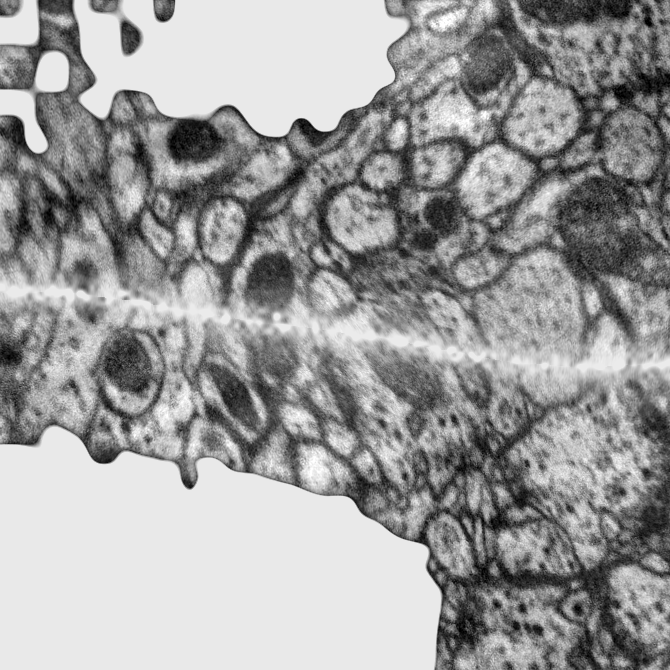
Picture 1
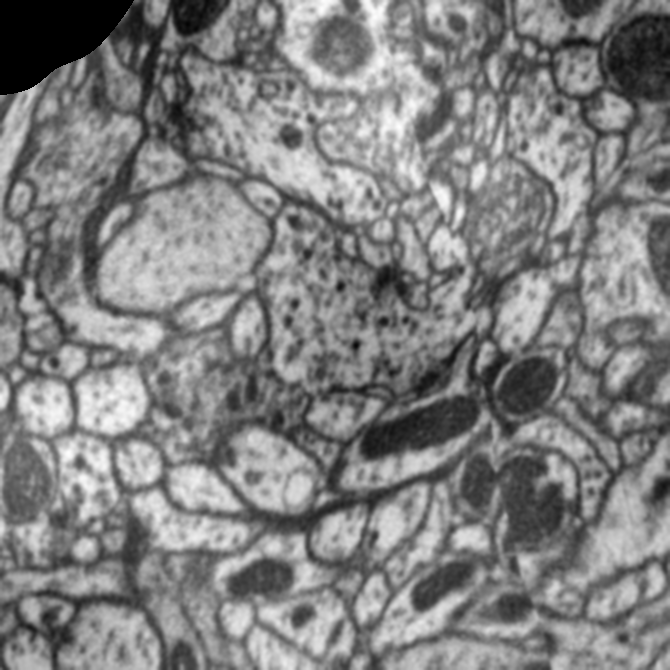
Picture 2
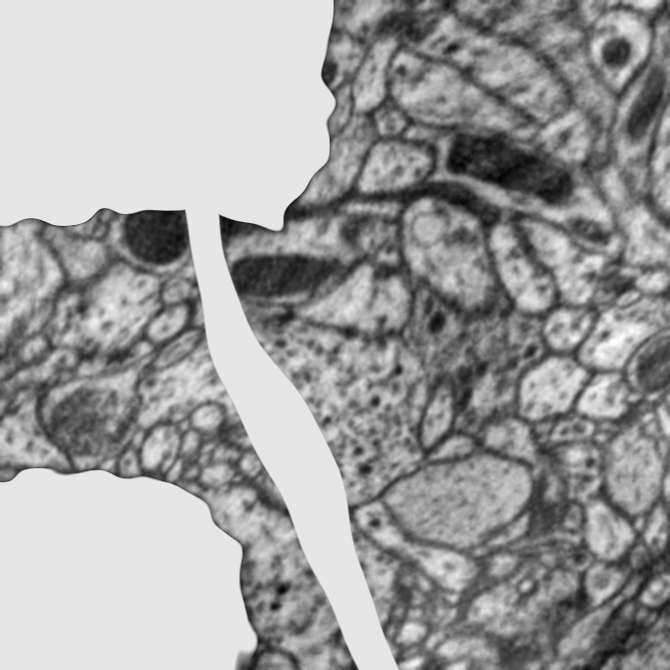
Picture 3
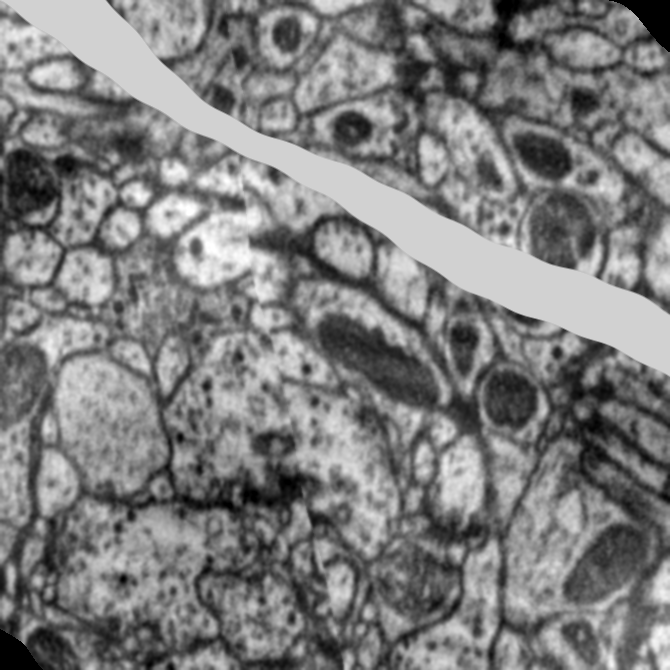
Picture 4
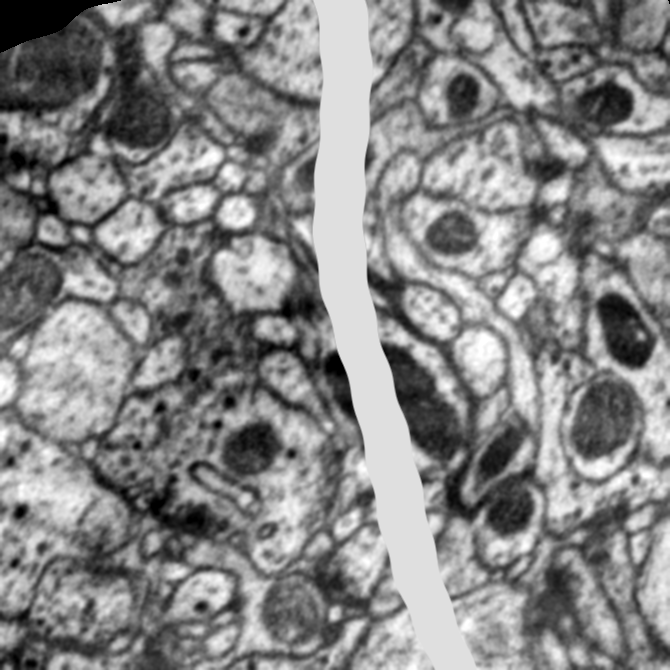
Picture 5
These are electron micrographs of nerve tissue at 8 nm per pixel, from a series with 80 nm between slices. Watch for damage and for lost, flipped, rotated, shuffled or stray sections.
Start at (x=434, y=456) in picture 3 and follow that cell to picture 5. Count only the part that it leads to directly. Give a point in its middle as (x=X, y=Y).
(x=131, y=318)

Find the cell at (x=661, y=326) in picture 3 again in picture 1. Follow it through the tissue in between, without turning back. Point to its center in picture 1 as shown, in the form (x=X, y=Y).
(x=442, y=112)

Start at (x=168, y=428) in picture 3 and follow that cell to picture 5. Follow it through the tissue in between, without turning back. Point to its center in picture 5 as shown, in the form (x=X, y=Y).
(x=206, y=591)

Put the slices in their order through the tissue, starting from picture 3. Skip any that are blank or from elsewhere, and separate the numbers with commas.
3, 2, 4, 5, 1

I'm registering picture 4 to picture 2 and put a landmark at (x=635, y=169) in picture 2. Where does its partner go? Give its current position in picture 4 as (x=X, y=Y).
(x=546, y=640)

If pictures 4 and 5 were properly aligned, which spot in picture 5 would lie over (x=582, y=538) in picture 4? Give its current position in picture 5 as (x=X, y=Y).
(x=485, y=669)

